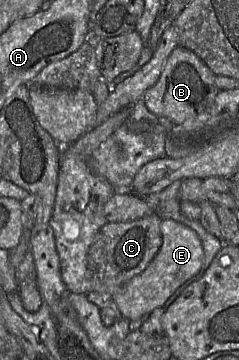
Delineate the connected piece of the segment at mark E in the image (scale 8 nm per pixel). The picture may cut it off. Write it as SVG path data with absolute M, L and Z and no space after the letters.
M161 219L162 245L151 263L140 274L120 286L111 296L121 315L128 320L146 318L202 268L204 250L197 233L173 219Z

